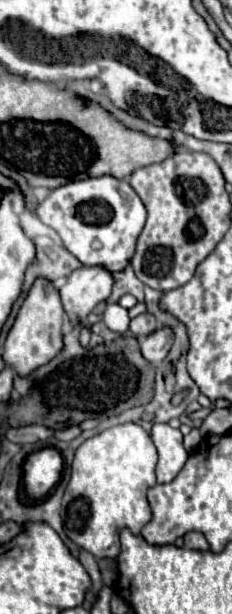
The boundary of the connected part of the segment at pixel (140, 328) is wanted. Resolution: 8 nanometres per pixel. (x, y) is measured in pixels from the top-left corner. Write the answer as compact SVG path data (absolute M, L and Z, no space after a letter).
M143 313L143 315L139 315L137 319L131 319L131 327L129 327L129 331L131 331L135 337L151 335L155 329L157 329L157 321L155 321L155 317L149 315L149 313Z

